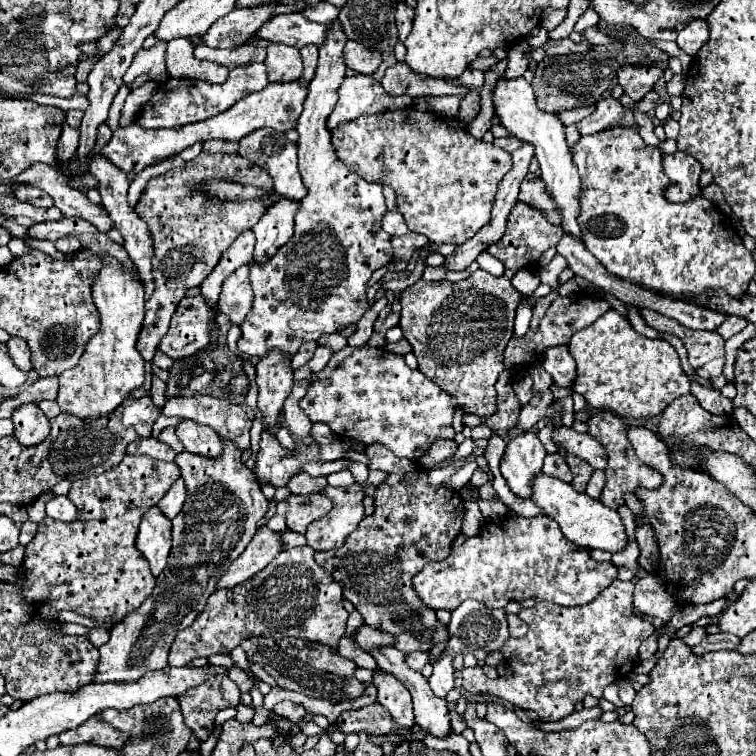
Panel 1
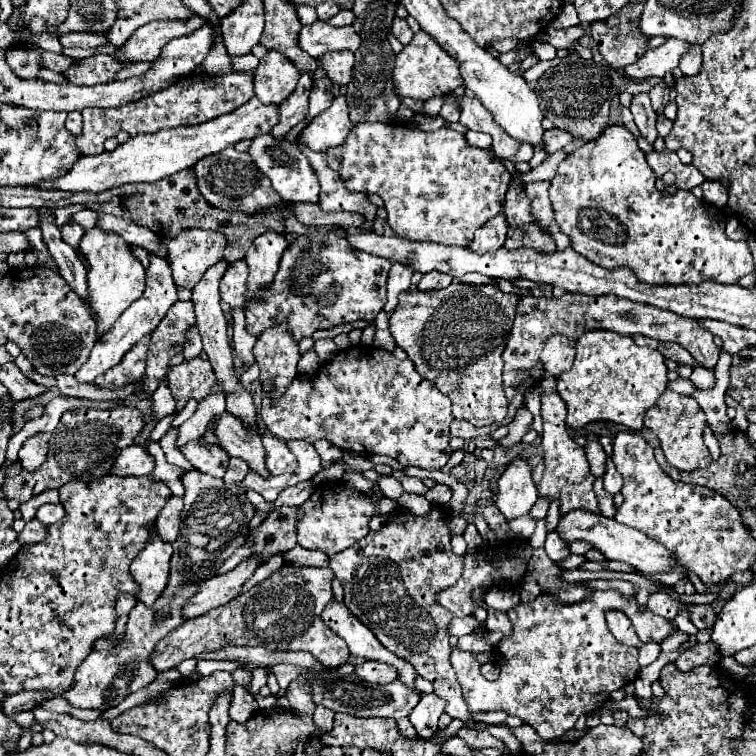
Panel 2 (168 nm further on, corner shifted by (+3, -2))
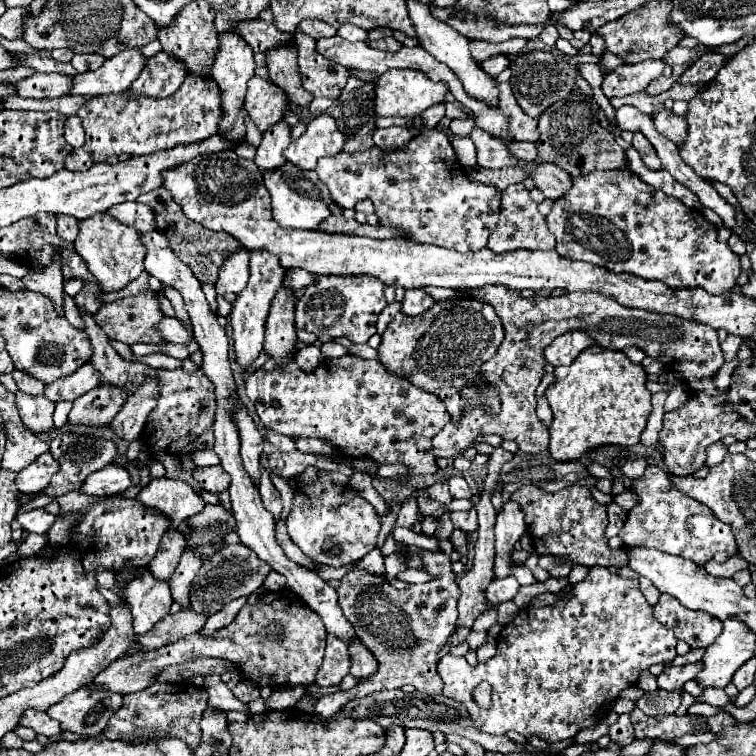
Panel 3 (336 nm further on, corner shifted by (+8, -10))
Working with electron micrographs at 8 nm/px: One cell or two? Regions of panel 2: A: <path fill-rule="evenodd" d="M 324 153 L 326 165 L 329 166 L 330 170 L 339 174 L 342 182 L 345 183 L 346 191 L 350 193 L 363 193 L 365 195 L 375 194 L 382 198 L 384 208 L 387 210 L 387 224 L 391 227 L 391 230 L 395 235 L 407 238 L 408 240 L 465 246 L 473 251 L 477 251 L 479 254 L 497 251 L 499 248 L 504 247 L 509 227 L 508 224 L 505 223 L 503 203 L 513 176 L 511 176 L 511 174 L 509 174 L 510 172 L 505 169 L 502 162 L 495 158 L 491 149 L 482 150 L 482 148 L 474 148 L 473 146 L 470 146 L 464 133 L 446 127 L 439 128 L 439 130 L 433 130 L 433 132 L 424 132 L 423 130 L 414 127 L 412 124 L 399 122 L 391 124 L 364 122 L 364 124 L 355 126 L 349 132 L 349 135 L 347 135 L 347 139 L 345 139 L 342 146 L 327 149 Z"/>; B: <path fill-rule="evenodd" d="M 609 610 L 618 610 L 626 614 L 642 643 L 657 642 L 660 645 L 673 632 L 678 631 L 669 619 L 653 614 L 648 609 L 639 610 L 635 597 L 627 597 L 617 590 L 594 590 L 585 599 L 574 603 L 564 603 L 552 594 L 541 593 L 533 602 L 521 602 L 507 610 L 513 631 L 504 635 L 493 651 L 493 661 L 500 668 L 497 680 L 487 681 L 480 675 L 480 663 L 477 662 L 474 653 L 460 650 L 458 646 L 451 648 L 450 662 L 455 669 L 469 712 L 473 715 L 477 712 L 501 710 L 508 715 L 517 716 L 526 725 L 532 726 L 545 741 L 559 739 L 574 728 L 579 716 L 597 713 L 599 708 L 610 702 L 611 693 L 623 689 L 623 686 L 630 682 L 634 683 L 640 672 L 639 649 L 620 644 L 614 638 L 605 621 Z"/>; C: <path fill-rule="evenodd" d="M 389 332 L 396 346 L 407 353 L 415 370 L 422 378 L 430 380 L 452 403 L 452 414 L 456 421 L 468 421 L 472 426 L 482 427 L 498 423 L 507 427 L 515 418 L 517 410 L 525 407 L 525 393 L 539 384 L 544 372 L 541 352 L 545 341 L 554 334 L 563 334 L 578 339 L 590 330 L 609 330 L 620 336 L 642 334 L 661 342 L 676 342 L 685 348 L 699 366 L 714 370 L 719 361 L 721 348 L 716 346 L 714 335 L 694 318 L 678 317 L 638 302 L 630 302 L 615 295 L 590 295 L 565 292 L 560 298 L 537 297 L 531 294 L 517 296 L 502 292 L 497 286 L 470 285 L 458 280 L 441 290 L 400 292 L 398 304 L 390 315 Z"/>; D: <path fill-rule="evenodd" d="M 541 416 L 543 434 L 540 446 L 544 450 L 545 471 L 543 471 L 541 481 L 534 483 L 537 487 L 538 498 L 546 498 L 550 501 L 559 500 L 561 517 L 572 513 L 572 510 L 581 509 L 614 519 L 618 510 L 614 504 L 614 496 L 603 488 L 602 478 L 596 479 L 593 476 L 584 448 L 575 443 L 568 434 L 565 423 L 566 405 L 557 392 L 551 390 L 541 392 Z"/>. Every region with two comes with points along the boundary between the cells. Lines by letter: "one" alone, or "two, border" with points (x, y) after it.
A: two, border (502, 208), (495, 217), (487, 220), (473, 234), (469, 246)
B: one
C: two, border (520, 297), (501, 355), (503, 390), (508, 403), (506, 415), (500, 423)
D: two, border (595, 478), (592, 483), (592, 490), (602, 513)

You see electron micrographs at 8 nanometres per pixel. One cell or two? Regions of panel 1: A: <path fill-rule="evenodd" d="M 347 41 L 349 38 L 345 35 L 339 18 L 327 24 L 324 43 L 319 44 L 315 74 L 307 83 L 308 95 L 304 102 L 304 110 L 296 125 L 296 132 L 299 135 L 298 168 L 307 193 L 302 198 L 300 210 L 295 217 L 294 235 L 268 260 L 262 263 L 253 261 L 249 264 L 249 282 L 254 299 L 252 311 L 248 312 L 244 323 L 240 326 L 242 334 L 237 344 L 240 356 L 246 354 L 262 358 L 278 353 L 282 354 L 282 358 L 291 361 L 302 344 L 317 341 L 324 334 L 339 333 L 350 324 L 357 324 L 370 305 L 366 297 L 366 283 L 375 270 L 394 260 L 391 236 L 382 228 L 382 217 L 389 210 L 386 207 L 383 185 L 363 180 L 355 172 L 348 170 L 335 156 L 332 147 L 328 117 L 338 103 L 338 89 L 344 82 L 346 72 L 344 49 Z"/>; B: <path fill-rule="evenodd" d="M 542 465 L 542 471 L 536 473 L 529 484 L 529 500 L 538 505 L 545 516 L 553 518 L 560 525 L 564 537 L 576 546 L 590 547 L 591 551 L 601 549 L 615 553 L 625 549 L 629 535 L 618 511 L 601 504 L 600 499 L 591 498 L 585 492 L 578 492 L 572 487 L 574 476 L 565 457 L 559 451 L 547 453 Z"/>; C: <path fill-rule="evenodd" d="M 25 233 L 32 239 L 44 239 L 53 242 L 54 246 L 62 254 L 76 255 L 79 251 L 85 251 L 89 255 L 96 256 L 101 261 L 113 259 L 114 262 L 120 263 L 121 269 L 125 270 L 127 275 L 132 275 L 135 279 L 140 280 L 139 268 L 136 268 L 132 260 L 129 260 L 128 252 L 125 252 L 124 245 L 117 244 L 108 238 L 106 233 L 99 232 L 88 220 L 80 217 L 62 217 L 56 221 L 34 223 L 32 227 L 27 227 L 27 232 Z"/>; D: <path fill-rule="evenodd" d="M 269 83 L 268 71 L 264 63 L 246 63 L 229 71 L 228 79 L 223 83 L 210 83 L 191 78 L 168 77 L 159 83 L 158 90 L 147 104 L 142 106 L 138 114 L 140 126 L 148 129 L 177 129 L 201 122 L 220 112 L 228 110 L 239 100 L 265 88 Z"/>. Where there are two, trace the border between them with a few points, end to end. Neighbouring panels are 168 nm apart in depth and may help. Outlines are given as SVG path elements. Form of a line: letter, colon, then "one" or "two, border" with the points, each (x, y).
A: one
B: two, border (540, 471), (556, 477), (571, 483)
C: two, border (53, 242), (59, 237), (70, 236), (80, 243), (81, 250)
D: one

